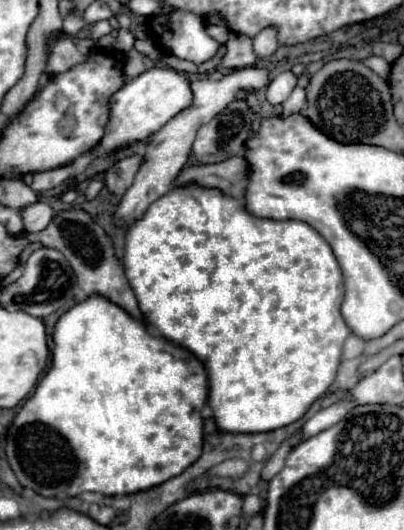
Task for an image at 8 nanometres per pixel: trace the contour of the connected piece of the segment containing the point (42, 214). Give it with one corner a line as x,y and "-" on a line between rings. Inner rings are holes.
35,202
35,204
27,206
27,208
23,208
21,216
23,216
25,230
31,232
31,234
39,234
49,226
49,222
53,218
53,210
45,202

